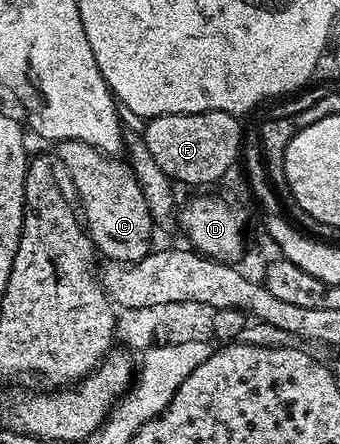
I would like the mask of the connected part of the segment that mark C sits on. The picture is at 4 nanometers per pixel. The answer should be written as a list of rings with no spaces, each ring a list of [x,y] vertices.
[[[59,142],[56,150],[59,158],[57,161],[60,166],[62,161],[62,166],[78,193],[77,205],[97,253],[101,257],[103,254],[103,259],[111,262],[138,262],[151,253],[150,233],[154,234],[156,229],[144,202],[144,194],[127,163],[94,150],[83,142]]]

